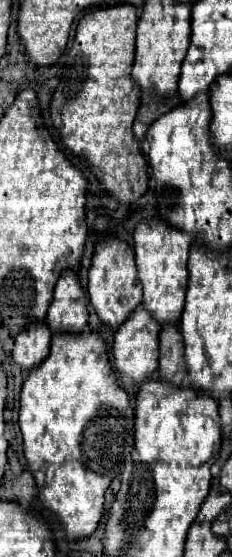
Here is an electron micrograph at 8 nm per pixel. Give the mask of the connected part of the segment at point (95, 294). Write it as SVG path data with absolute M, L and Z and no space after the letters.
M104 241L96 247L88 275L88 297L100 321L110 329L118 329L138 307L140 289L134 269L134 251L124 241Z

